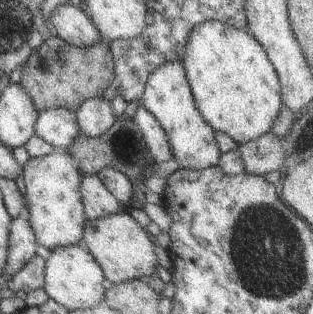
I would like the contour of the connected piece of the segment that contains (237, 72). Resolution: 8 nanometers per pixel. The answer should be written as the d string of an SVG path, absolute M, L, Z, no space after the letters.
M215 20L197 24L188 33L180 62L183 64L196 110L214 132L224 132L239 145L271 130L271 124L282 106L279 80L264 49L246 30Z

